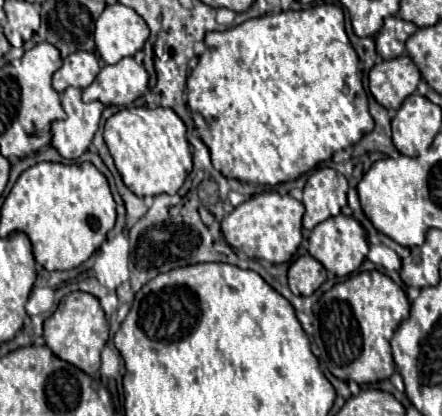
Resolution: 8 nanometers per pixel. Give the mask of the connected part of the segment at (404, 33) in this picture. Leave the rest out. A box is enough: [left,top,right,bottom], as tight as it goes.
[376,17,416,59]

